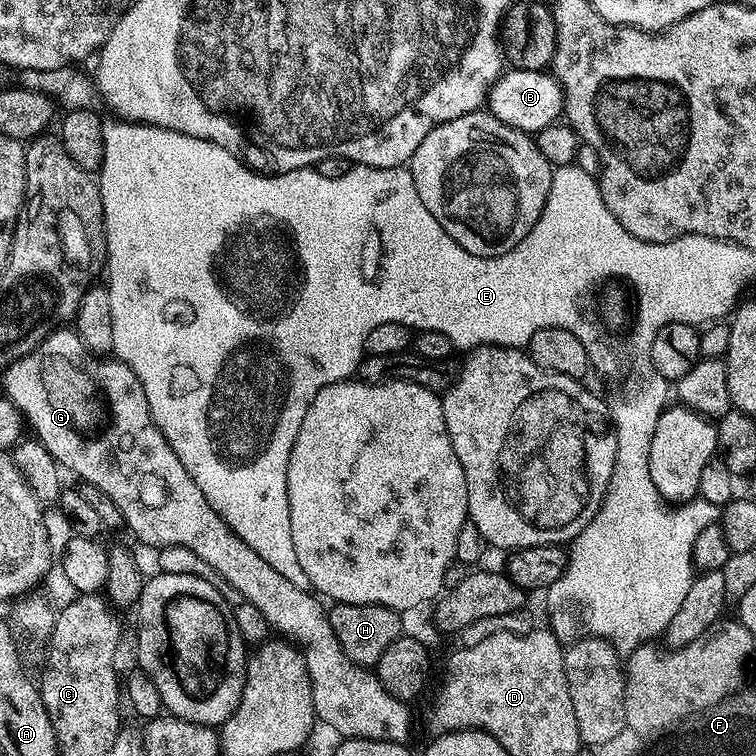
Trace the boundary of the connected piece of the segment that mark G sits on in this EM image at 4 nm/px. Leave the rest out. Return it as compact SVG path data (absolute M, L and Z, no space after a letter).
M60 326L57 327L53 332L50 333L50 335L47 336L47 338L44 339L44 341L38 345L38 347L33 350L30 354L26 354L24 357L21 358L21 360L15 360L12 364L9 364L7 368L3 369L2 376L4 376L4 392L3 395L20 411L20 415L24 417L27 427L29 429L32 428L34 431L35 439L38 439L42 442L42 446L46 446L46 450L50 450L50 454L55 458L57 464L60 465L61 469L67 470L68 468L70 471L73 472L76 476L81 476L79 479L83 481L83 483L86 484L93 484L94 487L96 487L98 490L102 490L102 494L106 494L110 499L114 502L114 506L118 506L118 510L120 511L120 519L123 521L123 523L126 525L128 524L128 528L130 531L133 532L134 535L137 536L138 539L141 540L144 544L156 544L155 547L157 549L165 548L166 546L186 546L190 550L194 550L194 554L198 554L198 558L202 558L202 562L207 562L211 568L214 570L218 570L218 574L222 574L222 578L226 578L226 582L230 586L234 586L234 590L236 591L236 596L239 597L239 599L244 599L246 603L253 604L254 607L256 607L256 612L258 615L261 616L262 619L265 620L266 623L269 624L270 627L273 628L273 633L281 634L283 637L289 638L291 641L294 641L299 647L302 649L304 653L304 660L307 662L307 670L310 674L310 682L312 683L312 697L314 698L314 710L316 711L316 718L317 721L321 725L323 724L329 724L330 727L333 728L334 731L337 732L337 737L340 738L347 738L350 736L353 736L354 738L378 738L379 740L385 740L386 742L398 742L399 744L405 743L409 738L408 735L412 732L412 716L410 713L408 713L409 705L405 703L405 701L399 700L398 698L394 698L392 695L388 693L387 690L384 689L382 686L382 682L379 678L376 677L375 671L371 667L362 665L362 664L354 664L352 663L352 660L350 658L346 658L346 654L342 650L342 646L338 642L338 638L334 638L334 630L330 626L330 622L328 621L328 613L326 611L325 605L320 605L319 602L321 601L317 599L315 595L311 591L309 591L308 588L303 588L302 586L294 586L294 582L290 582L290 578L285 578L283 574L278 574L278 570L274 570L274 566L270 566L270 562L265 562L263 558L258 558L258 554L254 554L254 550L250 550L250 546L246 546L246 542L242 542L242 538L238 538L238 534L234 534L234 530L230 530L230 526L226 526L226 522L221 518L218 513L215 512L214 509L210 506L210 502L206 502L206 498L202 494L202 490L198 490L198 486L194 482L194 478L190 478L190 474L186 474L186 466L182 466L182 458L178 458L178 454L174 454L174 450L170 446L170 442L166 442L166 438L162 434L162 430L158 430L158 426L154 421L152 421L152 415L150 414L150 406L146 402L146 390L142 390L142 382L138 382L138 378L134 374L134 370L130 370L130 366L126 366L124 363L122 363L121 360L117 360L115 358L101 358L97 353L91 352L88 347L82 342L82 338L75 330L73 330L71 327L68 326Z

